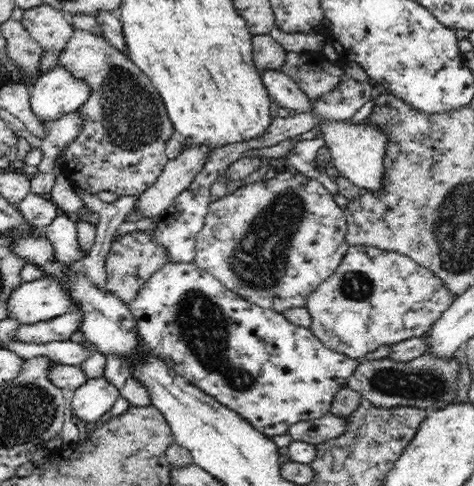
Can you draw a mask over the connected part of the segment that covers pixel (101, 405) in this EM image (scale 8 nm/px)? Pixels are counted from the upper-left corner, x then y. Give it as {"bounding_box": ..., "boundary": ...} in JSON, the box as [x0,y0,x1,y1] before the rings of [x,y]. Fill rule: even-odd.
{"bounding_box":[69,376,120,426],"boundary":[[[90,376],[69,394],[72,414],[84,420],[88,426],[94,425],[103,414],[110,411],[120,395],[116,385],[108,381],[108,378]]]}

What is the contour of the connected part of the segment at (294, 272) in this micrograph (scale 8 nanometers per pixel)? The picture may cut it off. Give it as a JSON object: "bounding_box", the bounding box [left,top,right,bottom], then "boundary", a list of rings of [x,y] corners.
{"bounding_box":[193,169,349,312],"boundary":[[[290,169],[277,173],[274,178],[261,180],[260,182],[252,182],[238,188],[232,194],[224,196],[224,198],[212,200],[209,206],[208,215],[205,218],[205,224],[196,240],[196,250],[193,263],[214,275],[220,283],[224,284],[231,292],[238,294],[241,298],[248,302],[256,303],[266,309],[283,312],[289,308],[302,308],[306,306],[308,294],[311,294],[325,279],[327,279],[341,263],[341,258],[349,249],[346,238],[347,218],[344,215],[343,208],[338,206],[334,201],[331,193],[316,178],[309,179],[308,176],[296,173]]]}

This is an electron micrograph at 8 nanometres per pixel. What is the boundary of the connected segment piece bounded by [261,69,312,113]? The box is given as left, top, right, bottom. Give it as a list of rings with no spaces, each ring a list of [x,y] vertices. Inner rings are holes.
[[[280,69],[264,70],[261,79],[271,102],[276,102],[279,108],[286,108],[289,111],[295,110],[295,113],[312,110],[312,100],[298,86],[298,83],[290,79]]]

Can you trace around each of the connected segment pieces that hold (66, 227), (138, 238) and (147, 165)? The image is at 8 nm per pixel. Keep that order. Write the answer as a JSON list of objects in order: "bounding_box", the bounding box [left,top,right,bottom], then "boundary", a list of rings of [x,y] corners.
[{"bounding_box":[42,216,86,264],"boundary":[[[58,216],[42,234],[52,242],[56,261],[78,264],[86,253],[78,245],[77,222],[72,219],[71,216]]]},{"bounding_box":[106,231,168,303],"boundary":[[[152,231],[131,232],[112,241],[106,255],[106,289],[119,296],[125,303],[132,302],[138,295],[140,288],[157,270],[168,264],[168,251],[160,242],[156,242]]]},{"bounding_box":[58,28,175,196],"boundary":[[[76,28],[66,46],[59,52],[58,62],[71,76],[87,84],[89,97],[77,108],[81,126],[76,138],[64,150],[62,173],[76,190],[90,195],[114,192],[122,196],[140,196],[163,174],[169,162],[166,155],[168,140],[175,134],[164,101],[153,82],[138,68],[129,55],[113,47],[104,37]]]}]

